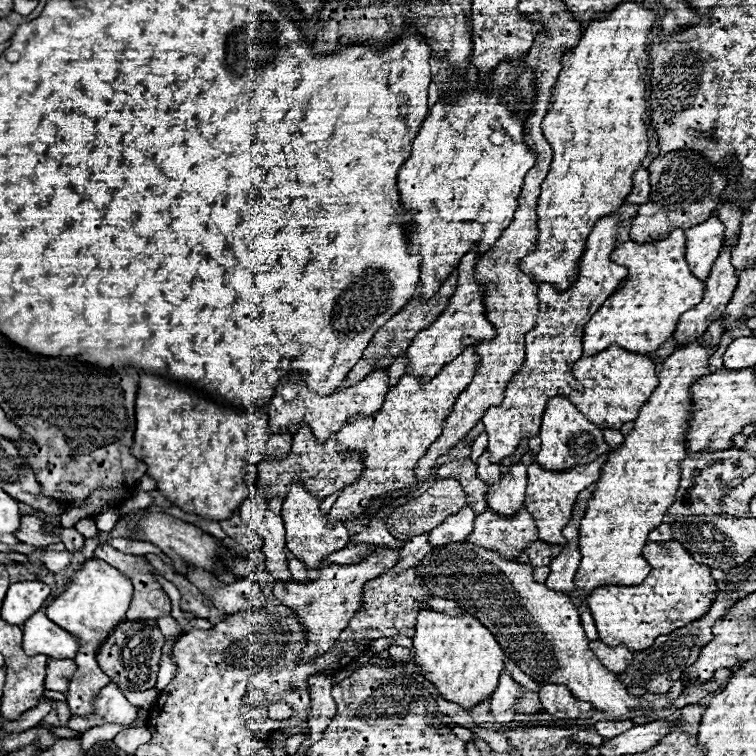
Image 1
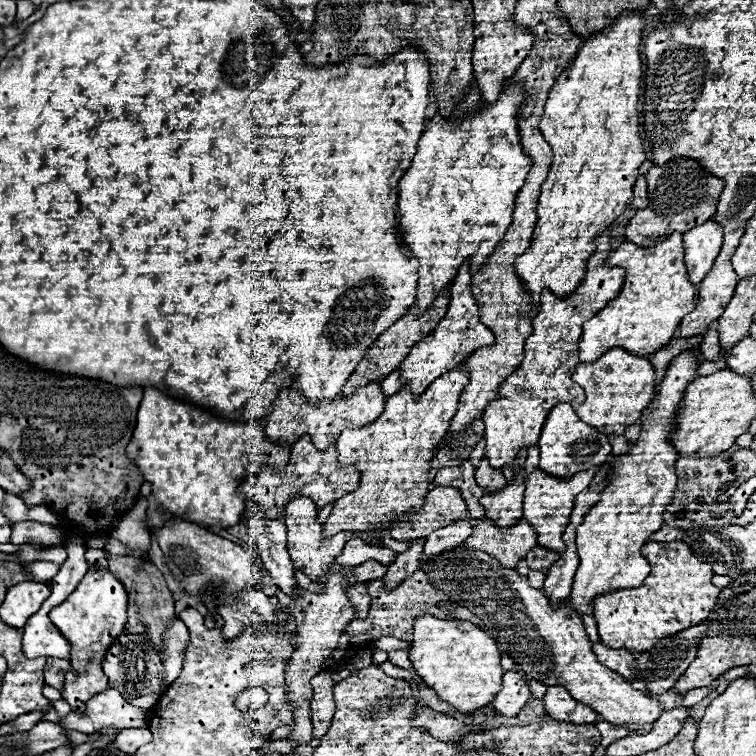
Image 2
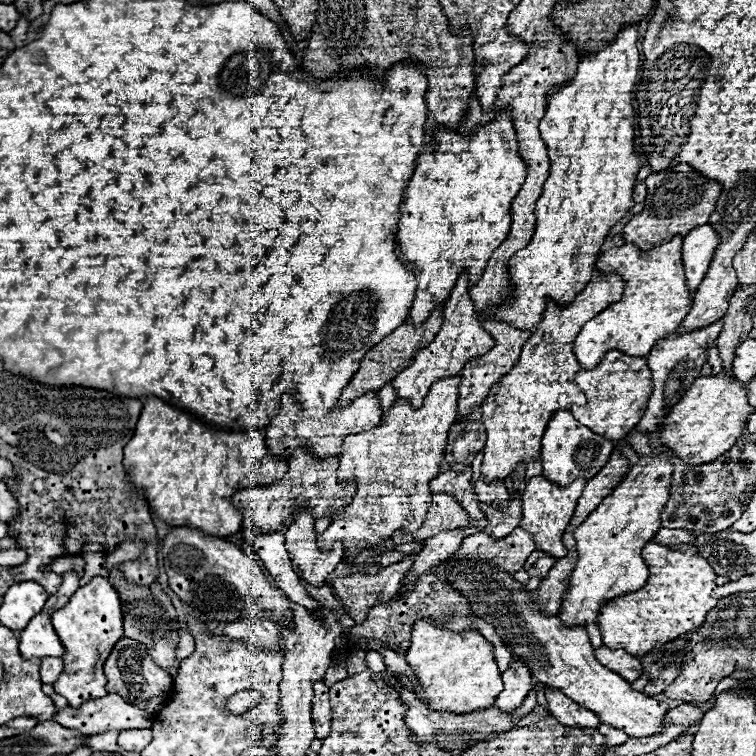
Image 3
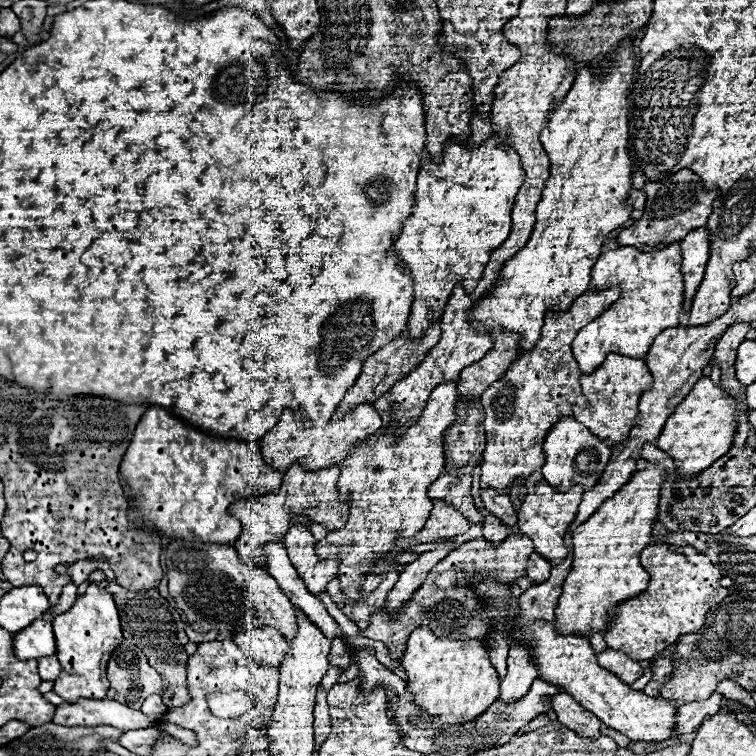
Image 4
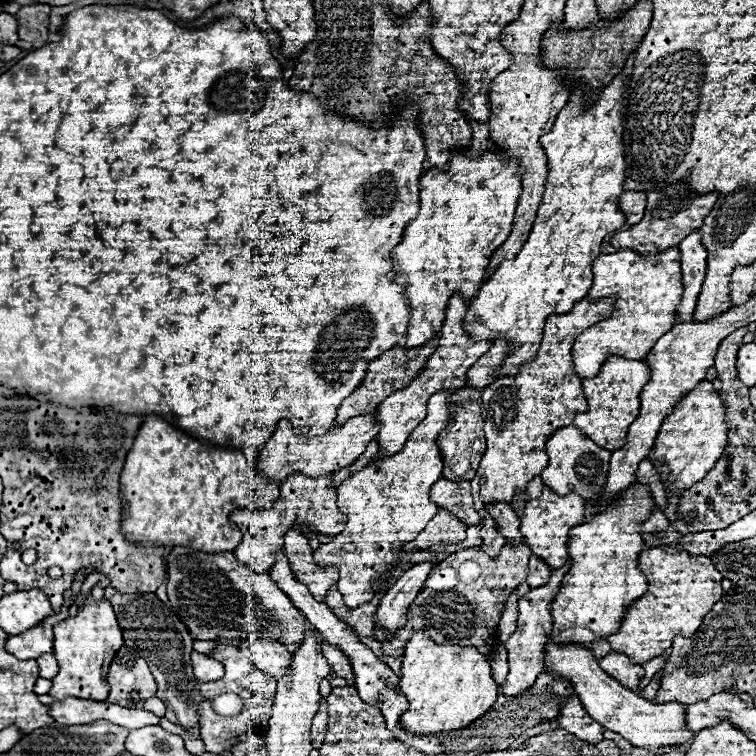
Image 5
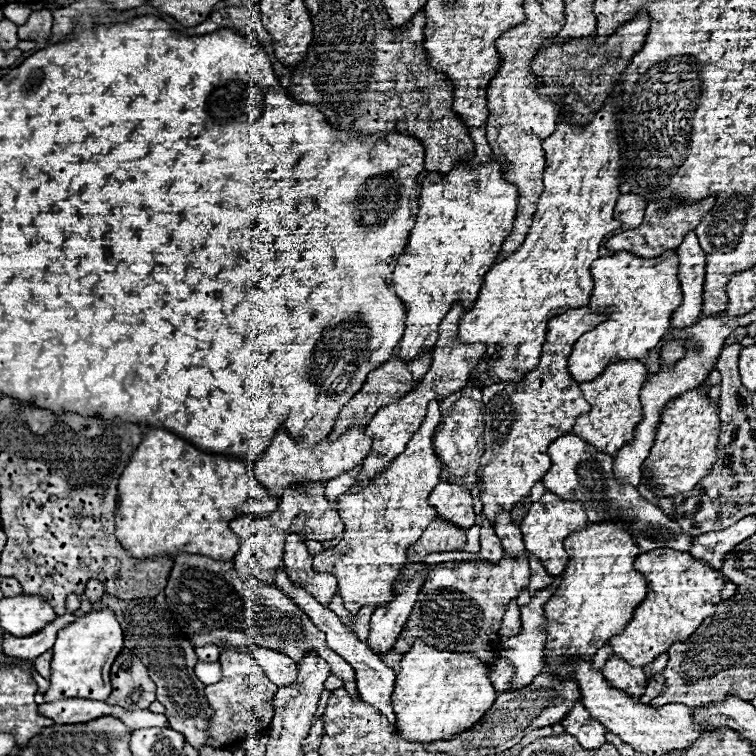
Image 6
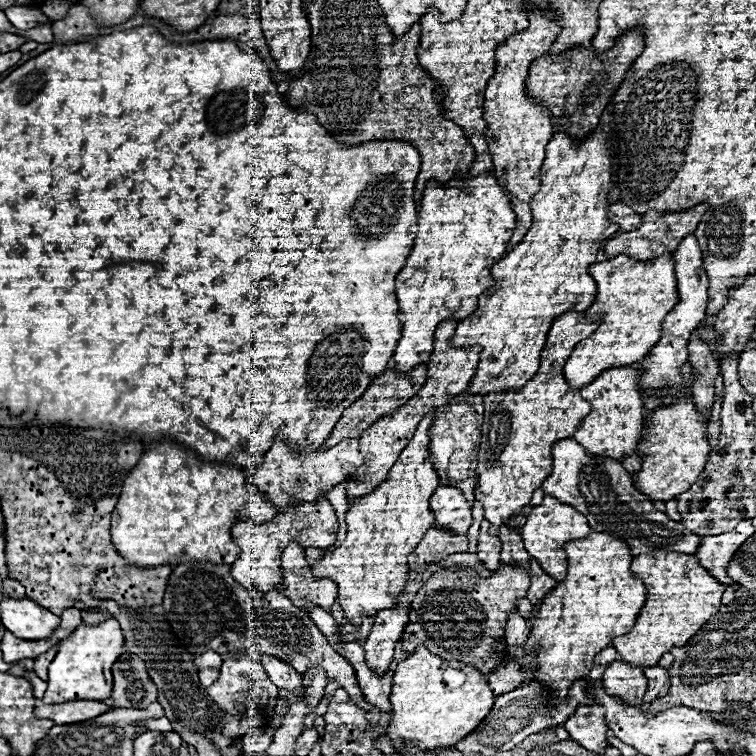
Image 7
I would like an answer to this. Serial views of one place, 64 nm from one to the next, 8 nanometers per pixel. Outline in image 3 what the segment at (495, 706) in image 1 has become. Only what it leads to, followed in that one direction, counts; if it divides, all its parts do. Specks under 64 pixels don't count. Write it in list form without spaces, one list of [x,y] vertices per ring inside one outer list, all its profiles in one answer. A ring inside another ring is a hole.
[[[510,664],[510,668],[502,674],[504,690],[496,698],[496,706],[502,710],[514,710],[522,704],[522,700],[532,690],[532,674],[524,664]]]

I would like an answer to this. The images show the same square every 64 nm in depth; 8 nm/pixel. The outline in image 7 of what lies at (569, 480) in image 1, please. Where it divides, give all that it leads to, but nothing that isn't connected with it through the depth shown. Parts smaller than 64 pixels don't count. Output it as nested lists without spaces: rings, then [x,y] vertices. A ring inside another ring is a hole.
[[[544,496],[544,502],[540,506],[532,508],[532,514],[526,520],[526,526],[522,530],[522,538],[524,538],[524,548],[528,550],[528,554],[544,568],[544,572],[548,572],[548,576],[552,576],[554,580],[562,582],[564,580],[564,572],[566,572],[566,552],[564,552],[564,544],[568,540],[580,540],[582,536],[588,536],[592,530],[586,522],[586,518],[572,506],[558,502],[552,496]]]

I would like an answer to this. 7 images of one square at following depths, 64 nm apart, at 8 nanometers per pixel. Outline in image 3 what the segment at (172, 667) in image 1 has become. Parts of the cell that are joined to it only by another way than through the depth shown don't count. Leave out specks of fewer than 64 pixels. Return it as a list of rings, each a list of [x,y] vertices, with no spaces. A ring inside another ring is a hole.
[[[180,630],[180,642],[178,642],[178,648],[176,648],[176,658],[178,658],[178,662],[184,660],[186,656],[190,656],[192,652],[194,652],[194,638],[192,638],[188,632]]]

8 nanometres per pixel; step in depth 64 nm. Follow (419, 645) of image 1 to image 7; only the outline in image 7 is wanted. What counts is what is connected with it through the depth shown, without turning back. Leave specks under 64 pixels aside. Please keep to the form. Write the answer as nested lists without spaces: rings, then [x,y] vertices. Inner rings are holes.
[[[420,646],[406,660],[398,662],[390,694],[390,724],[386,728],[392,746],[412,746],[422,752],[446,750],[476,730],[494,706],[494,694],[480,672],[458,660],[442,660]]]

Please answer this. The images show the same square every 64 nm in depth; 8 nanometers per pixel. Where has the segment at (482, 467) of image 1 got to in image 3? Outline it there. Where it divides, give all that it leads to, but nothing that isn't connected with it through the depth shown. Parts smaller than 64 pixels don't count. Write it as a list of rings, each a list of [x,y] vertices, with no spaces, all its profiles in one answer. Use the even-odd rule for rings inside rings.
[[[478,480],[476,494],[478,494],[478,500],[484,504],[504,504],[504,500],[508,500],[508,496],[510,496],[502,482],[500,484],[486,484],[484,480]]]

